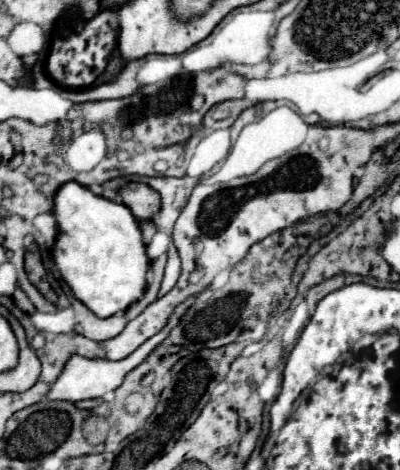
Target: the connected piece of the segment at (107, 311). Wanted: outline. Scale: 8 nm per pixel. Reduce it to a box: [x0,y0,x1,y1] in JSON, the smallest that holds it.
[53,182,149,318]

